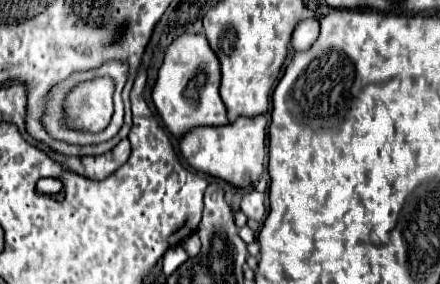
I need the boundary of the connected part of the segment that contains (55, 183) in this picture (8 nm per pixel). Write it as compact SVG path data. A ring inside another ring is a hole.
M41 178L41 180L37 182L37 190L39 190L41 194L51 196L51 194L57 194L57 192L61 190L61 184L59 184L59 180L55 180L55 178Z

